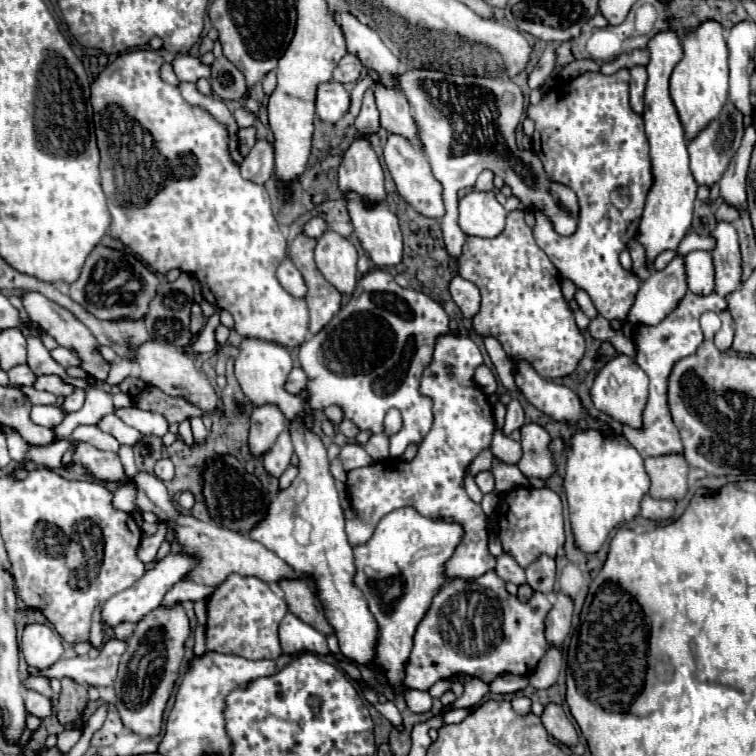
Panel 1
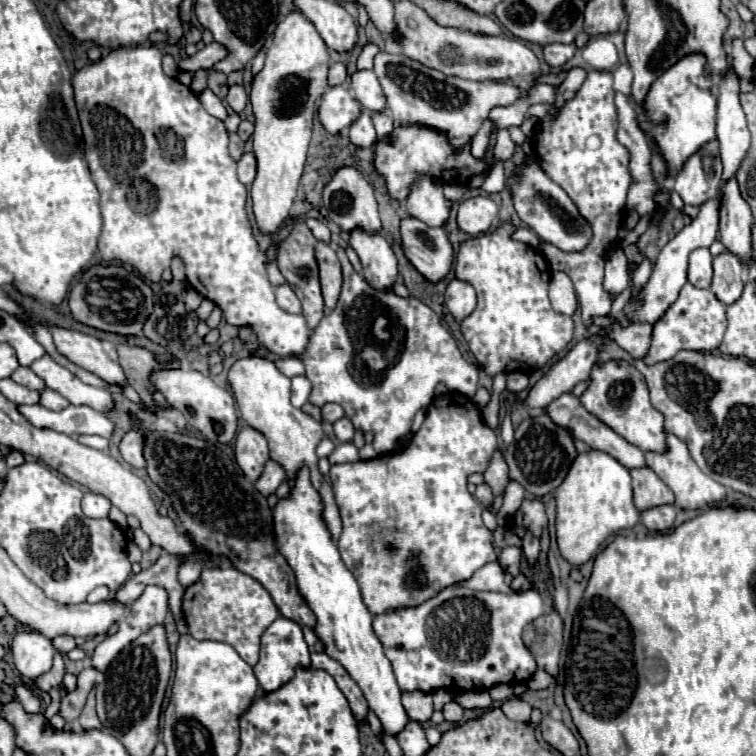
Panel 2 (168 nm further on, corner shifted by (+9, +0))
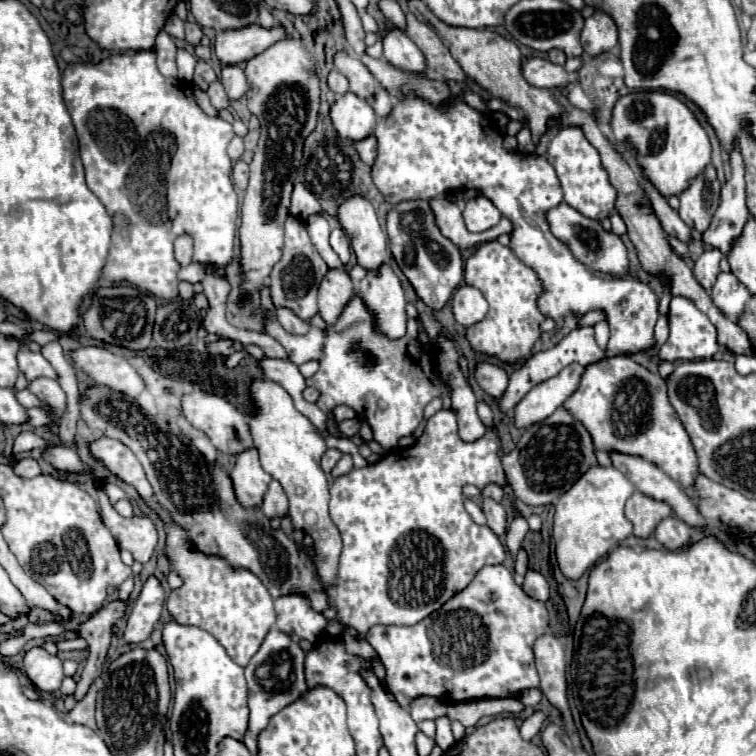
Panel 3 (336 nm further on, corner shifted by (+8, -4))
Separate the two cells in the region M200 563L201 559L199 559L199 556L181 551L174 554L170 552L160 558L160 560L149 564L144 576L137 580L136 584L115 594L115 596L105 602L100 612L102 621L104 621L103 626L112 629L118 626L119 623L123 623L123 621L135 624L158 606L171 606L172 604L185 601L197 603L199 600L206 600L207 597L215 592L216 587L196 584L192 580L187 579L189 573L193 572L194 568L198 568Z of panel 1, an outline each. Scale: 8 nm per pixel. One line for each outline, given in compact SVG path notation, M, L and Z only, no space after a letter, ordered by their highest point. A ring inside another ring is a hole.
M170 552L166 554L160 560L154 561L149 564L145 571L144 576L137 580L136 584L133 584L130 588L126 588L122 592L115 594L111 599L105 602L103 609L100 612L102 621L104 621L104 627L114 628L119 623L132 622L135 624L141 618L145 617L146 614L155 610L158 606L162 606L163 600L165 599L165 593L169 592L170 588L173 588L174 584L187 579L189 573L193 572L194 568L198 568L201 563L199 556L189 554L189 552Z
M185 579L174 584L173 588L170 588L169 592L165 593L162 605L171 606L185 601L197 603L199 600L206 600L215 590L216 587L196 584L192 580Z

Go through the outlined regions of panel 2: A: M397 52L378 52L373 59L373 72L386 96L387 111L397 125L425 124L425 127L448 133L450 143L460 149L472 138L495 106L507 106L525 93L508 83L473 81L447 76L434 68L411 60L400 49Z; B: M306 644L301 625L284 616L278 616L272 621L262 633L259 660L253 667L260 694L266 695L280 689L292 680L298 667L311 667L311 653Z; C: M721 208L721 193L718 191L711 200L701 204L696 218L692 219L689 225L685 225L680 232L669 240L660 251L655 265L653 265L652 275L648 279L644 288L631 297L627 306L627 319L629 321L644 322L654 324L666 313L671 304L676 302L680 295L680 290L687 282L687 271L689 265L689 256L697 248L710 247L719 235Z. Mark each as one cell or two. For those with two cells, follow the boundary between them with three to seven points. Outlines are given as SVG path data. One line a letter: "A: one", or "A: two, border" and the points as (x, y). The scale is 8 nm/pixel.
A: one
B: one
C: one

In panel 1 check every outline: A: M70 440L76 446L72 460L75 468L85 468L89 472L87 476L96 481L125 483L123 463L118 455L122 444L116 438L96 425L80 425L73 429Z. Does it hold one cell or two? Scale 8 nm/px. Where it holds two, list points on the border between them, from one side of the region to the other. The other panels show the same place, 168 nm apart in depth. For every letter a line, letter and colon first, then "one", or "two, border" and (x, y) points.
A: two, border (74, 443), (76, 441), (87, 441), (98, 449), (115, 451), (117, 453)

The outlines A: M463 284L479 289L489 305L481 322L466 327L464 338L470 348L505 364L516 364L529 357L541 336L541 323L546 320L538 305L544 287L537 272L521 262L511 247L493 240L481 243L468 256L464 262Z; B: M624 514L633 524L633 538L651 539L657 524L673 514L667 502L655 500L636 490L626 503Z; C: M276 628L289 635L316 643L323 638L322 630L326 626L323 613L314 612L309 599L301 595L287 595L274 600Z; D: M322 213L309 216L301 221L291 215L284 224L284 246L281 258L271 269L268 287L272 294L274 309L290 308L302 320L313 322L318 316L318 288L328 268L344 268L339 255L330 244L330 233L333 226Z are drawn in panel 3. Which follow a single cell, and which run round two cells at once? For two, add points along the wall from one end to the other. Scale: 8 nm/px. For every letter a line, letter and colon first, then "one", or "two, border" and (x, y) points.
A: one
B: one
C: one
D: two, border (304, 221), (308, 238), (328, 267)

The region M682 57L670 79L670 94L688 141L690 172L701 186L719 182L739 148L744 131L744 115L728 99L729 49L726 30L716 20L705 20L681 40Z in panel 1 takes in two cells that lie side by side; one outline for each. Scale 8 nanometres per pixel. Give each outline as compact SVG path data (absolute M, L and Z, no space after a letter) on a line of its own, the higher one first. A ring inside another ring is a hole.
M705 20L681 40L682 57L670 79L670 94L688 140L715 120L726 104L729 88L729 49L726 30L716 20Z
M727 99L719 116L688 141L690 172L692 172L697 184L711 187L719 182L742 142L744 131L744 115L737 111L737 107L730 103L730 99Z

